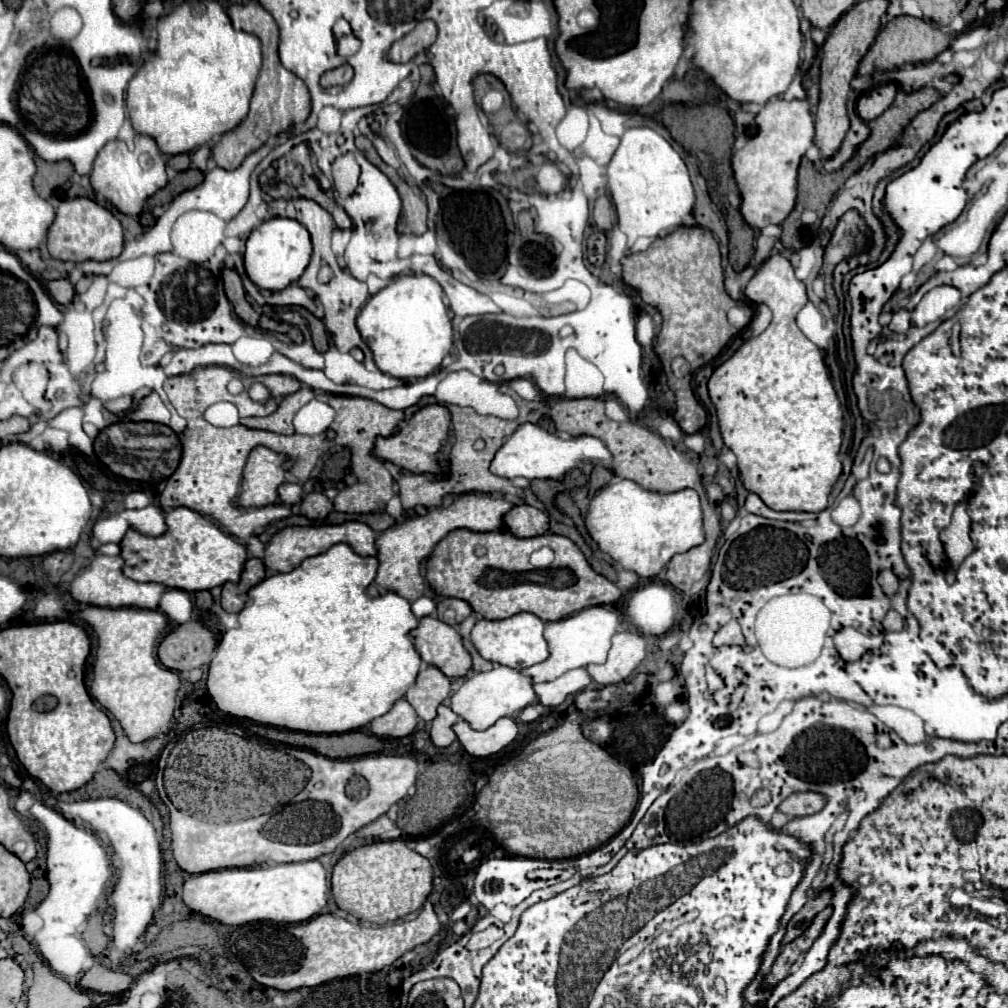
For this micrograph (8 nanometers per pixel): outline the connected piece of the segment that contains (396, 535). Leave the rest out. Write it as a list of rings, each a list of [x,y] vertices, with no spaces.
[[[462,494],[458,500],[454,500],[450,506],[440,506],[434,508],[422,516],[406,516],[402,522],[394,522],[388,530],[384,530],[376,538],[378,546],[378,576],[376,582],[390,592],[396,592],[404,596],[406,600],[414,602],[416,598],[426,594],[426,584],[420,571],[420,565],[423,563],[432,548],[452,530],[458,528],[468,528],[474,532],[492,532],[502,528],[502,516],[512,508],[510,502],[504,498],[492,498],[490,494]]]

